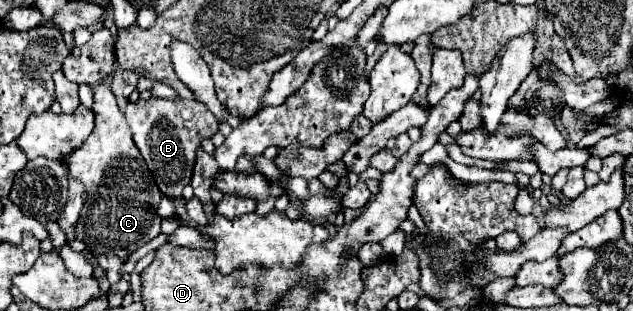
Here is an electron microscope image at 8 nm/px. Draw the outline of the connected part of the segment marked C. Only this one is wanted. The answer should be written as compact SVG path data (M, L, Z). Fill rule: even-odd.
M106 85L94 87L92 111L96 115L94 131L84 145L66 159L70 177L80 181L86 189L86 201L78 223L74 225L74 233L76 239L80 239L96 255L116 255L122 261L128 261L136 249L160 233L162 217L154 205L160 203L162 193L132 141L130 127L116 105L116 97Z

